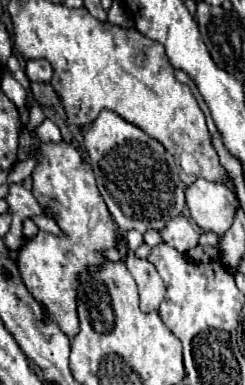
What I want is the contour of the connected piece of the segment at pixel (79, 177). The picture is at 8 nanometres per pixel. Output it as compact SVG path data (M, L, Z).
M66 142L42 144L40 152L42 152L42 160L32 174L32 180L34 180L32 192L36 192L36 196L40 196L40 202L46 208L52 208L52 212L56 212L56 216L58 216L56 222L66 236L56 238L52 234L38 232L38 236L34 236L26 244L22 244L18 268L20 268L20 276L26 284L26 288L30 290L30 294L38 302L44 304L44 308L54 318L54 322L60 326L60 330L68 338L74 338L76 332L80 330L78 328L78 316L76 316L76 276L84 268L100 268L100 264L104 262L104 258L100 256L100 248L114 248L116 246L116 222L112 220L112 216L110 216L110 212L108 212L100 192L98 192L92 166L82 160L82 156L78 154L78 150L74 146L70 146Z

